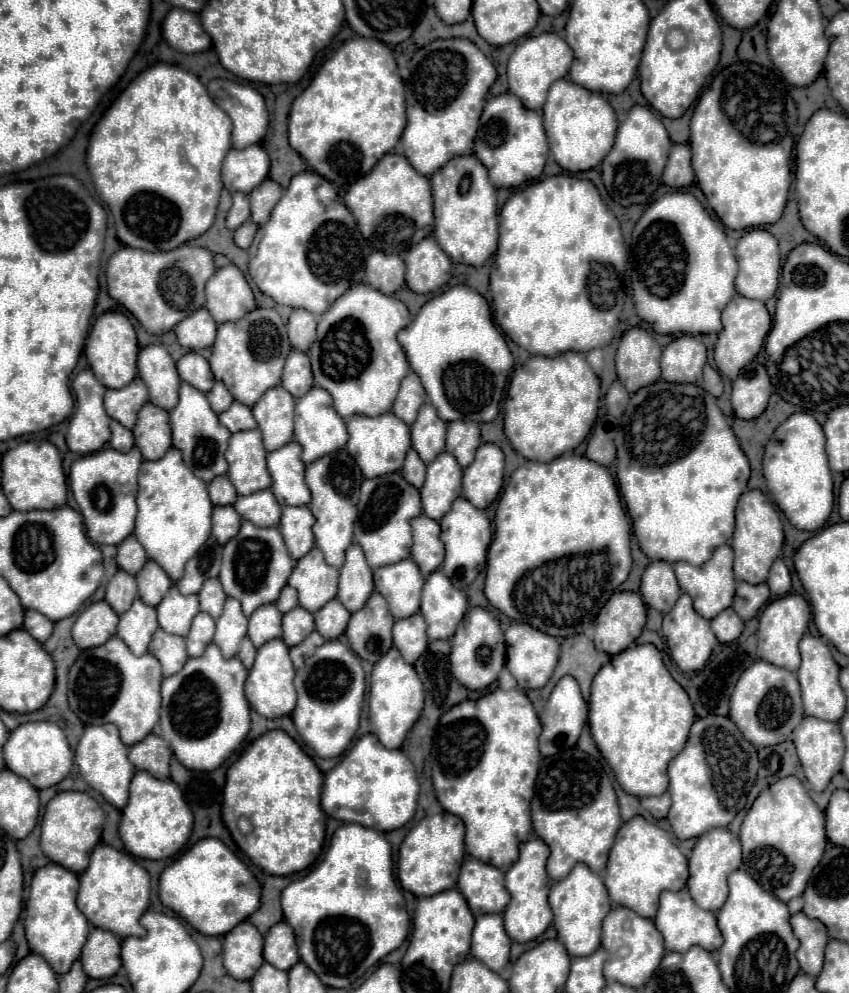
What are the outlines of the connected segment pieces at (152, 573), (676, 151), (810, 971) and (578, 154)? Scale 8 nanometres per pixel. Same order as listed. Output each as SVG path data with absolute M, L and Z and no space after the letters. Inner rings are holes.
M148 561L144 565L144 569L136 575L136 583L140 599L144 599L144 603L148 603L150 607L156 607L160 599L166 595L166 591L172 587L170 577L154 561Z
M674 145L672 147L662 179L666 185L676 187L676 189L690 187L694 183L694 171L690 165L690 147L688 145Z
M802 911L792 915L790 925L794 929L794 935L800 941L800 949L796 957L802 971L812 977L820 975L822 965L824 965L824 947L828 943L826 927L820 921L806 917Z
M558 79L556 83L552 83L542 119L556 163L570 173L596 167L612 149L618 127L612 105L600 93L592 93L568 79Z

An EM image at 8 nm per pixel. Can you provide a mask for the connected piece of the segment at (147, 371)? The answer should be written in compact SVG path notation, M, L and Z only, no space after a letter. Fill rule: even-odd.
M148 345L138 355L138 375L150 391L150 403L170 411L178 403L180 377L176 363L162 345Z

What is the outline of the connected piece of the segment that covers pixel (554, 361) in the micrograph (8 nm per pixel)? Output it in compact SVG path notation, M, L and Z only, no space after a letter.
M562 353L556 357L530 357L524 365L516 367L508 385L504 401L504 433L510 445L532 461L552 461L572 449L576 449L590 433L600 403L600 379L592 371L584 353Z

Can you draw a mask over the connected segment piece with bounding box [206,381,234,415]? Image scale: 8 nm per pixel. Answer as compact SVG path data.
M216 381L214 383L214 387L212 387L212 391L208 391L206 393L206 397L208 397L208 401L210 401L210 405L212 405L212 409L214 409L214 413L224 413L230 405L232 405L232 401L234 401L234 397L230 395L230 391L226 389L226 385L224 383L220 383L220 381Z

